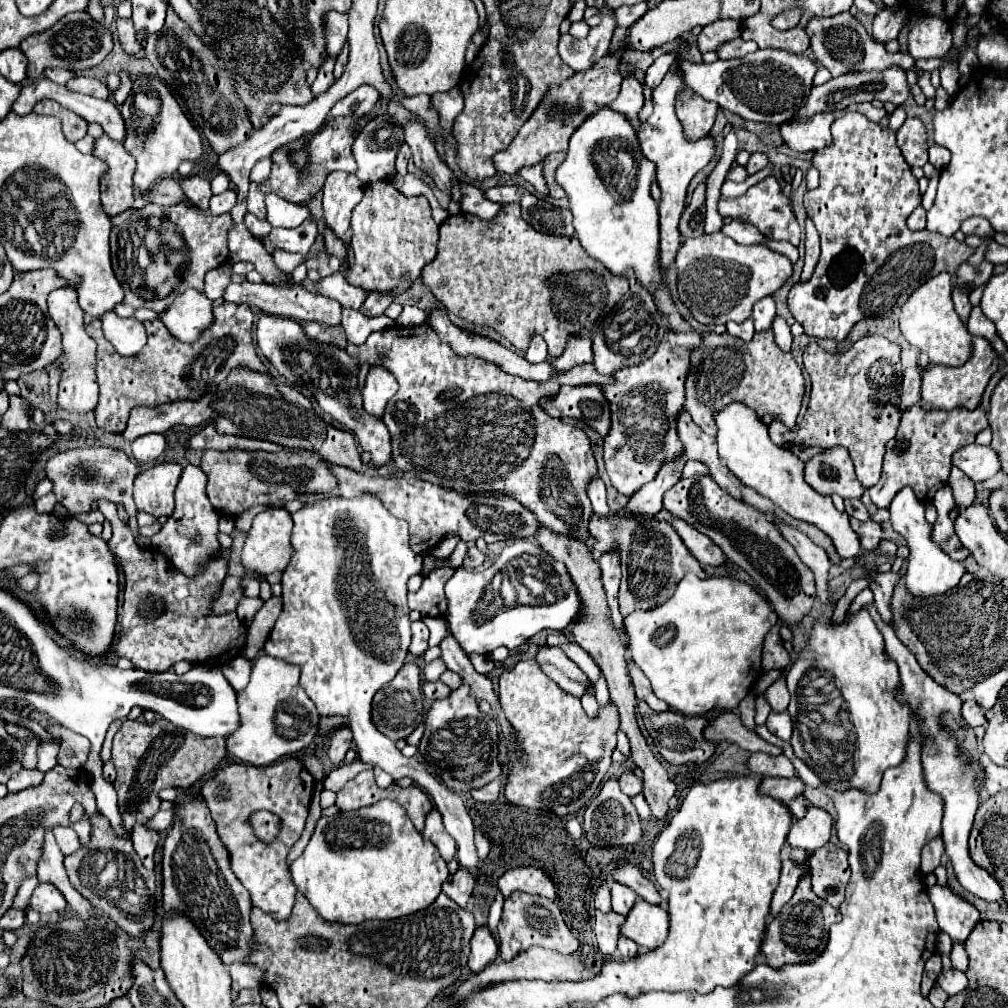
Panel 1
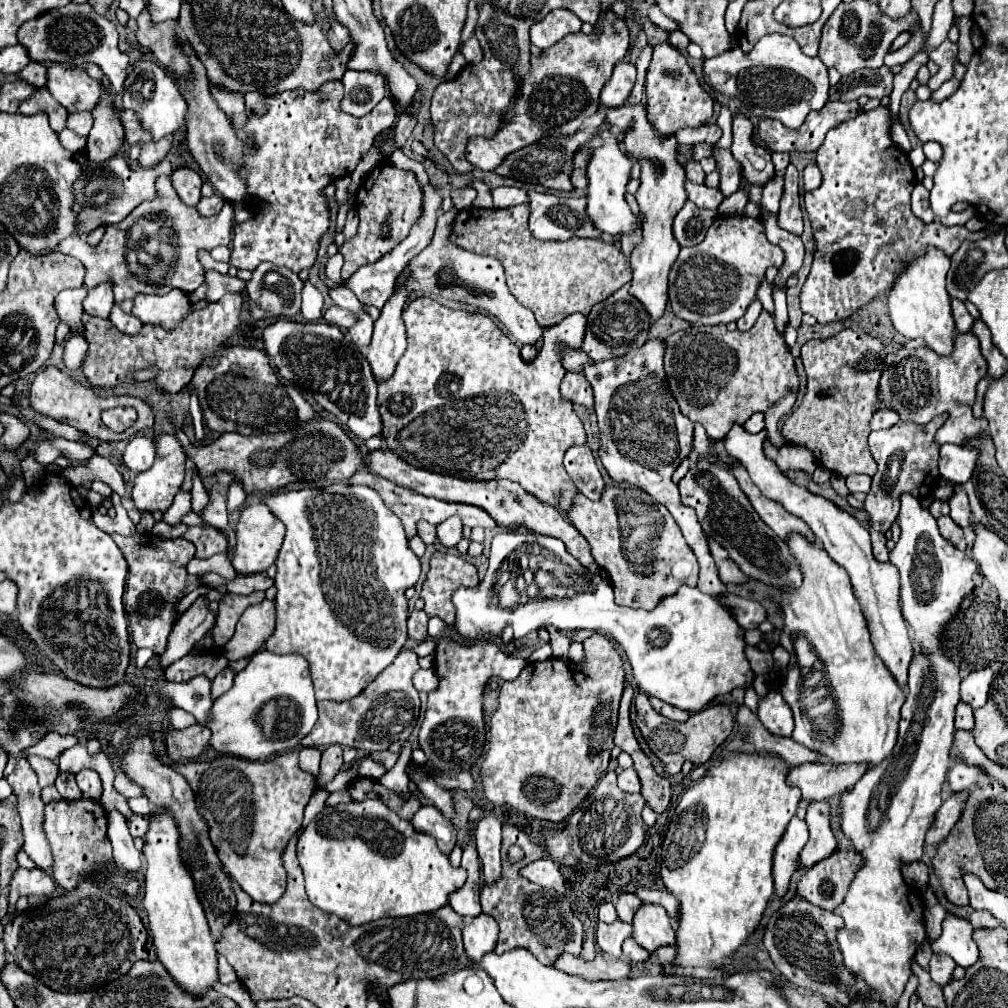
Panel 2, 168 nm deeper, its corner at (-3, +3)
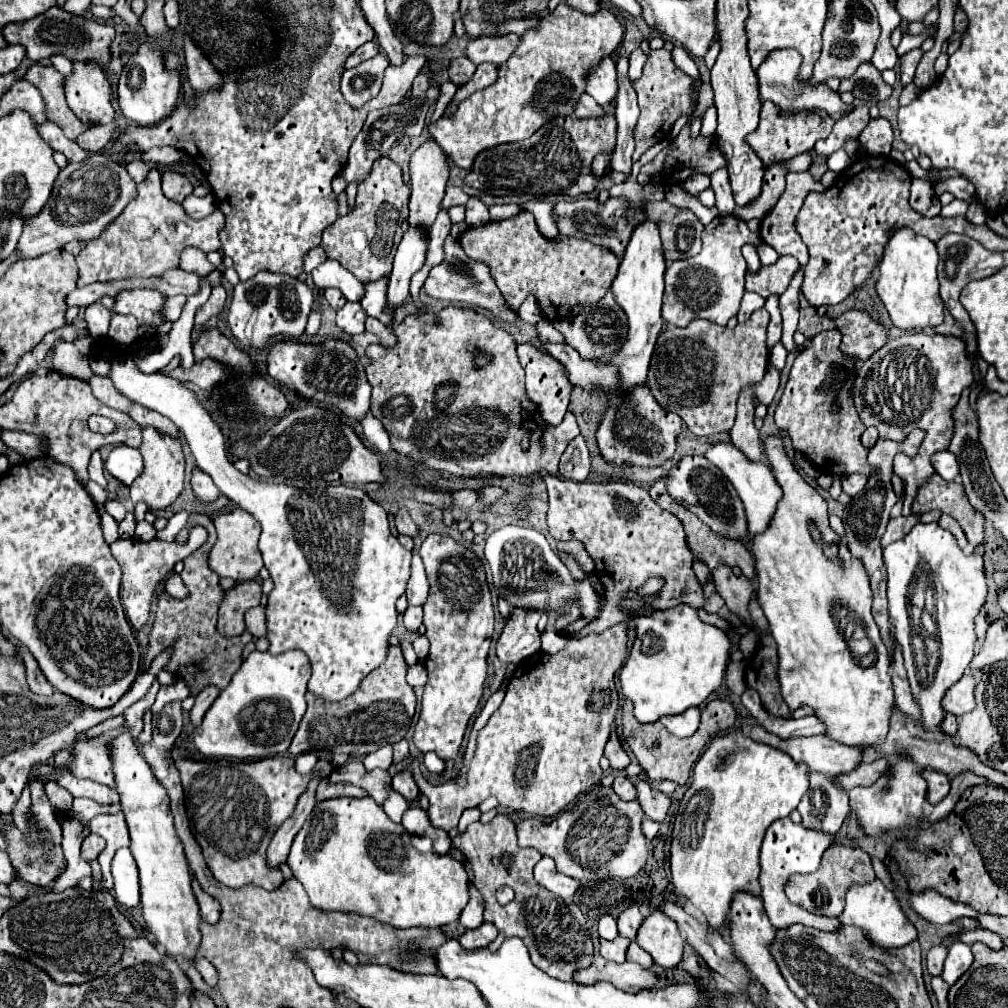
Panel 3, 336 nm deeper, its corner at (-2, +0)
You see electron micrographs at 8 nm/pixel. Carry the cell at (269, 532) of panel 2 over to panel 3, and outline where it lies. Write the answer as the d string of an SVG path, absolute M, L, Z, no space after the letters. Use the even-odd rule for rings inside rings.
M234 509L230 513L222 513L214 517L214 525L218 531L218 541L210 551L210 567L220 573L220 577L230 577L234 581L248 581L254 579L252 575L258 575L258 571L264 567L262 553L258 549L258 539L260 539L260 525L250 513L244 509Z

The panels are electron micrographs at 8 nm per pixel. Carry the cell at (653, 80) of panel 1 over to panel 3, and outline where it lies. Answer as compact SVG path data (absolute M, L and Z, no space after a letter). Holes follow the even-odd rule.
M776 49L768 53L766 61L756 69L758 77L758 89L760 89L760 101L770 101L780 109L780 115L784 117L794 117L802 111L812 111L812 109L824 109L828 113L838 113L838 111L852 111L852 105L842 103L840 95L832 91L826 83L812 85L808 79L798 79L802 67L802 55L796 49Z

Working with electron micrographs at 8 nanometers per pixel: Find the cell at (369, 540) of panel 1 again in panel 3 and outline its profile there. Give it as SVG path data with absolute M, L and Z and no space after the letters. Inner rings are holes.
M132 357L114 359L110 379L116 389L130 401L140 403L152 411L162 413L184 433L196 463L206 471L218 489L232 499L238 507L246 509L262 525L260 551L264 567L270 571L274 589L268 595L266 625L270 653L280 655L282 651L302 649L312 663L312 677L308 691L326 701L342 701L350 697L362 683L362 679L378 669L390 649L390 635L398 623L396 601L406 591L410 579L412 551L406 551L400 541L390 533L388 513L382 505L372 501L362 489L346 485L330 485L326 489L298 489L290 485L272 485L268 481L256 481L242 475L226 455L226 441L220 427L212 421L208 411L198 403L194 391L184 387L180 381L154 373L146 375L136 369Z

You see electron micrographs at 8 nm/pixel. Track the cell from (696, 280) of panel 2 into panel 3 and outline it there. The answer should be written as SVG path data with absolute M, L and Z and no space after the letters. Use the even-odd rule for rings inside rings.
M718 215L702 233L702 251L690 259L672 261L666 269L666 291L662 317L672 327L684 327L694 319L708 319L718 325L726 325L728 319L738 315L746 263L742 257L742 245L760 247L762 239L758 233L750 231L746 221L734 215Z

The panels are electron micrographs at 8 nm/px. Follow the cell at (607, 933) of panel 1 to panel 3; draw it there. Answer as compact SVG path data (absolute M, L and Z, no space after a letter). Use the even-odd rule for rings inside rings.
M616 937L614 941L600 939L600 955L602 955L604 959L610 959L610 961L616 961L616 963L622 963L628 945L630 945L630 939L626 939L626 937Z

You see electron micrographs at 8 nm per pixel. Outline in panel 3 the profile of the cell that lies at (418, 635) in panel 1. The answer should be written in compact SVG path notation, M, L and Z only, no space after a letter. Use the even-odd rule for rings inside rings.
M408 607L404 613L404 627L416 633L420 625L422 625L422 607Z

